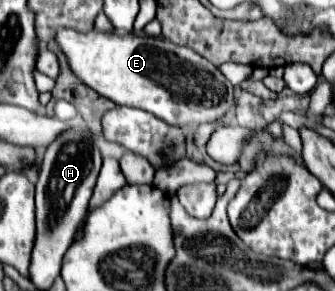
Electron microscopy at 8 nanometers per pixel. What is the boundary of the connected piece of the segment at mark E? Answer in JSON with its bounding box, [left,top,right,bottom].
[54,29,234,125]

